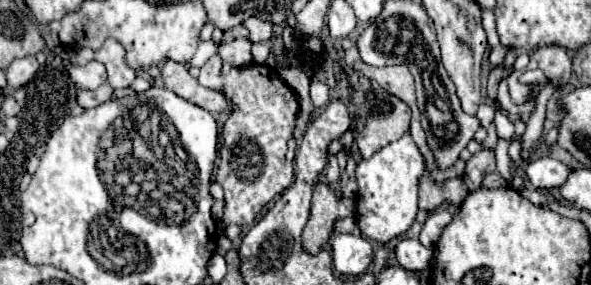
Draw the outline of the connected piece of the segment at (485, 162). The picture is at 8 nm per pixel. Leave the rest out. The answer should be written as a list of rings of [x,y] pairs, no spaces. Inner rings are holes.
[[[483,149],[483,151],[475,153],[467,161],[467,169],[464,171],[463,180],[469,192],[473,192],[481,187],[481,179],[489,171],[495,171],[495,153],[489,151],[489,149]]]

